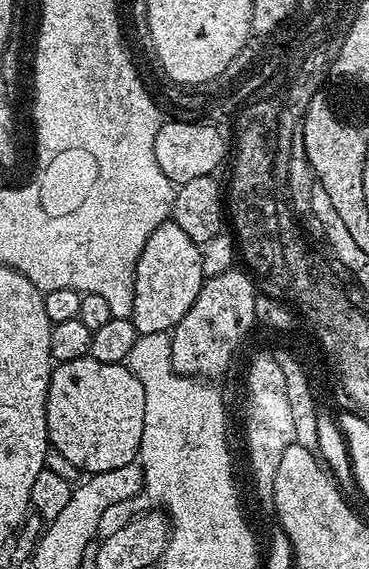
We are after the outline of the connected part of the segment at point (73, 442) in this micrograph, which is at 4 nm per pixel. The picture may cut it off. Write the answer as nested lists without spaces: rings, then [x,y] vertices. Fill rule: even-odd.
[[[93,357],[61,361],[53,368],[48,384],[46,399],[46,427],[48,440],[55,452],[61,453],[78,471],[85,474],[114,471],[114,467],[126,467],[126,463],[136,461],[140,456],[142,431],[146,419],[146,391],[138,383],[127,364],[98,363]]]

